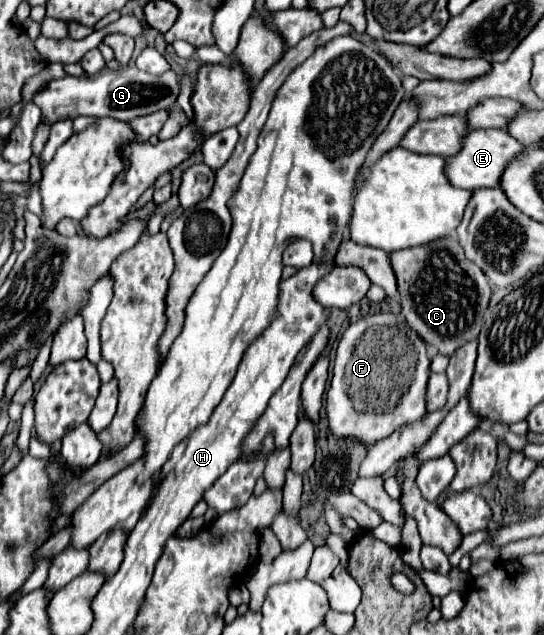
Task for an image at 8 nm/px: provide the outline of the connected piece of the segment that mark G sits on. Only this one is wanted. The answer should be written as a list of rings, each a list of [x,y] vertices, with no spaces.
[[[126,66],[120,70],[108,70],[104,68],[96,76],[86,78],[74,78],[64,76],[60,80],[48,82],[44,88],[40,88],[32,102],[42,110],[42,116],[46,118],[46,126],[52,126],[66,118],[78,118],[78,116],[112,116],[116,120],[130,120],[134,116],[152,114],[158,110],[170,108],[170,104],[176,104],[176,98],[180,94],[180,86],[176,80],[176,74],[170,70],[162,76],[150,76],[136,66]]]

